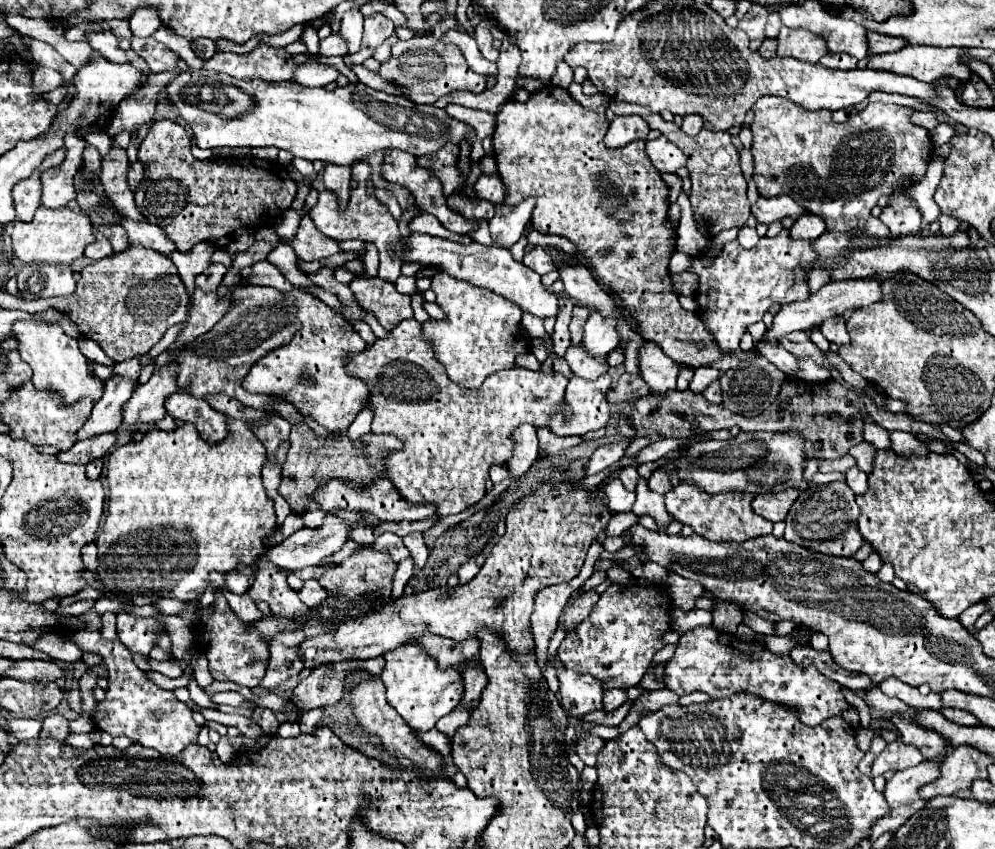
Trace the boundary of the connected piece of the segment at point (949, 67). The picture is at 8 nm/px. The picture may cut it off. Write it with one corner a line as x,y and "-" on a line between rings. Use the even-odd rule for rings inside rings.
909,45
897,53
885,53
877,57
869,57
871,69
885,69
893,73
911,75
919,81
935,81
939,77
951,75
965,83
971,75
969,67
959,63
957,59
959,47
925,47
925,45

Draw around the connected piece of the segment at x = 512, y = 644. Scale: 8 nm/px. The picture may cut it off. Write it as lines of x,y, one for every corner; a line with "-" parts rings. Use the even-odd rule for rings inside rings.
545,481
541,483
533,495
519,499
507,513
507,531
503,537
497,539
491,553
485,559
485,565
481,571
465,585
457,587
437,587
431,591
423,591
417,595
403,595
397,601
389,601
383,609
361,617
361,619
349,619
343,625
337,625
337,631
323,633
317,637
311,637
301,643
301,657
305,661
305,667
315,669
321,663
337,663
343,659
371,659
377,655
383,655
385,651
397,649
399,645
421,639
427,631
439,637
449,637
455,641
463,641
471,637
479,627
487,627
493,631
501,631
505,637
505,643
509,651
515,653
529,653
533,651
533,635
529,617
533,613
533,597
539,589
547,585
557,583
569,583
573,577
579,575
587,549
591,547
591,541
607,529
607,523
611,519
611,513
601,497
589,497
587,491
573,489
569,481

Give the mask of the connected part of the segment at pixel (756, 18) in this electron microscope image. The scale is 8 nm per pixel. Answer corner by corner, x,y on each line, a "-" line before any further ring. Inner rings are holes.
751,5
751,9
745,13
745,17
739,21
739,29
743,29
749,35
751,49
759,49
765,39
765,21
767,21
769,9
761,5

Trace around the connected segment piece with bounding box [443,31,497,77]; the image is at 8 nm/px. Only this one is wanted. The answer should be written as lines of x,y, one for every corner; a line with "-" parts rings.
447,31
447,35
443,37
443,41
459,45
461,51
463,51
463,55
465,55
465,59
467,59
467,63
469,63
469,67
475,73
481,73
485,77
497,77
497,65
491,63
491,61
487,61
481,55
481,51
479,51
479,47
477,47
477,43
475,43
475,39
471,35
461,33
461,31

